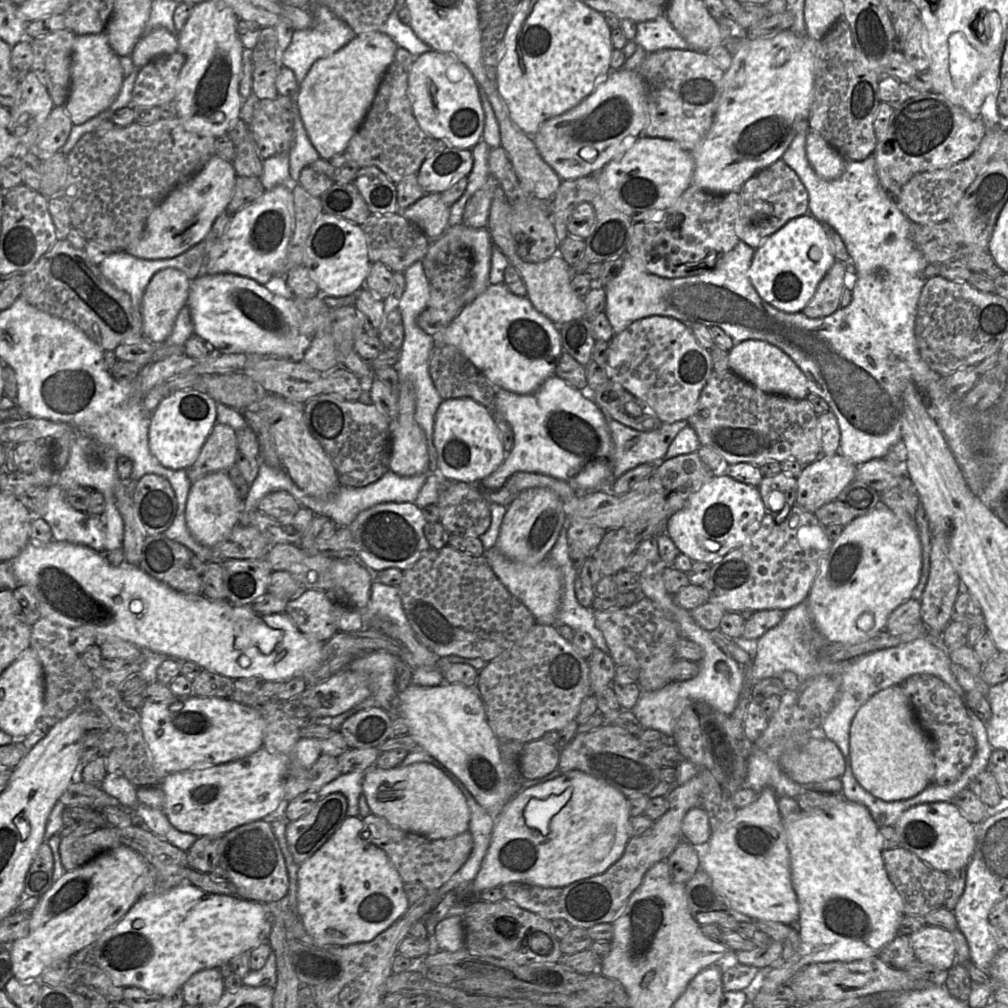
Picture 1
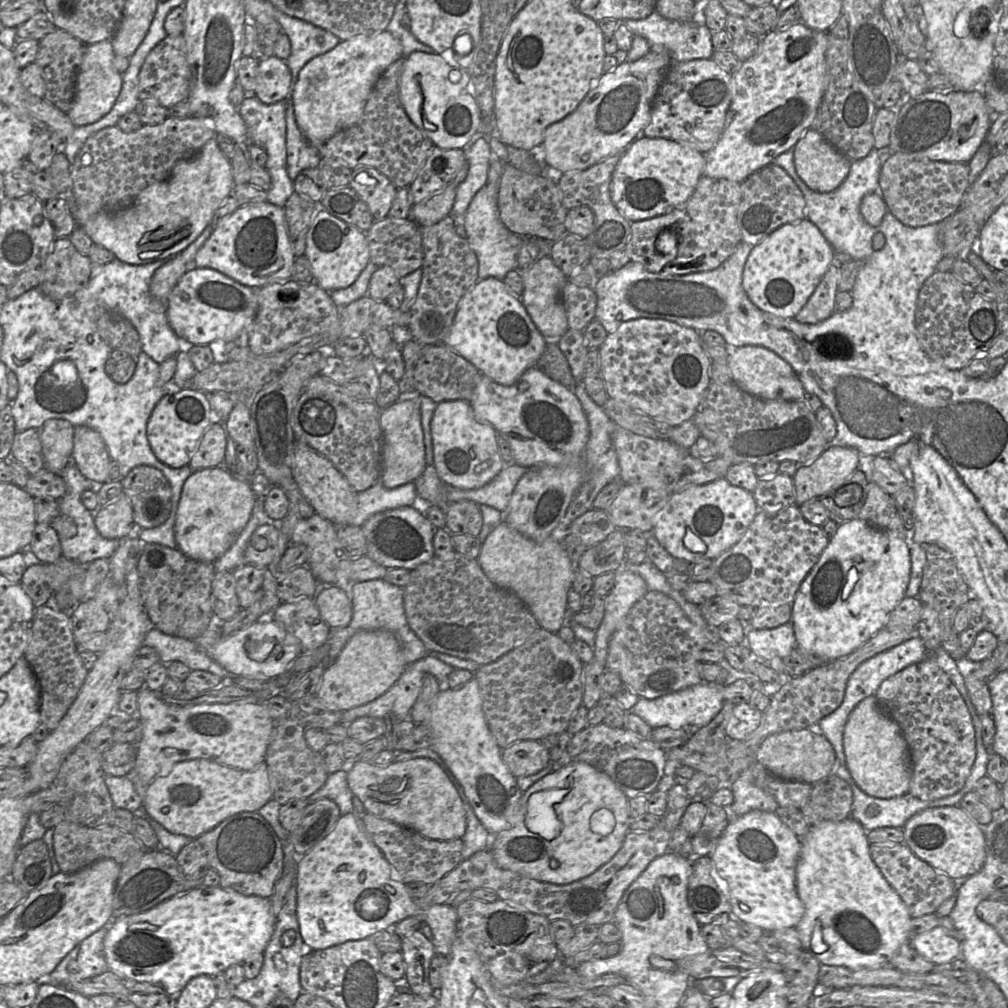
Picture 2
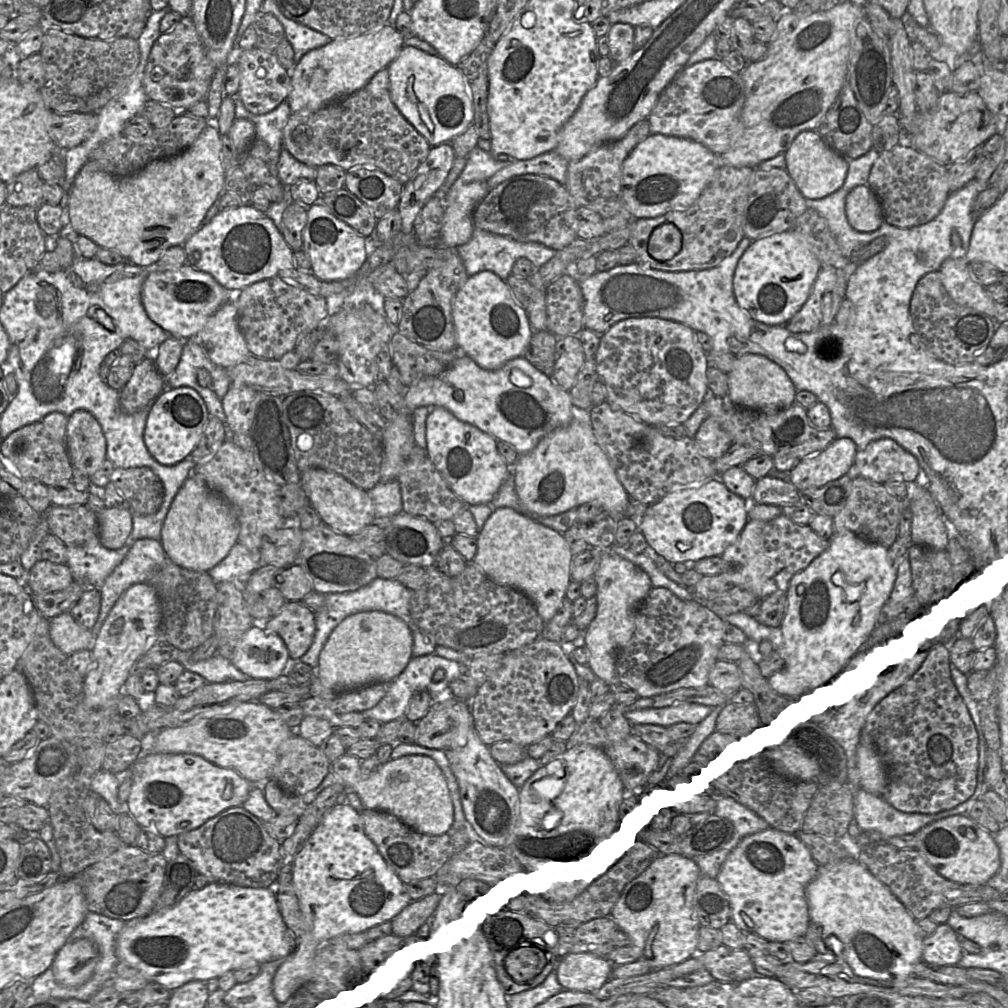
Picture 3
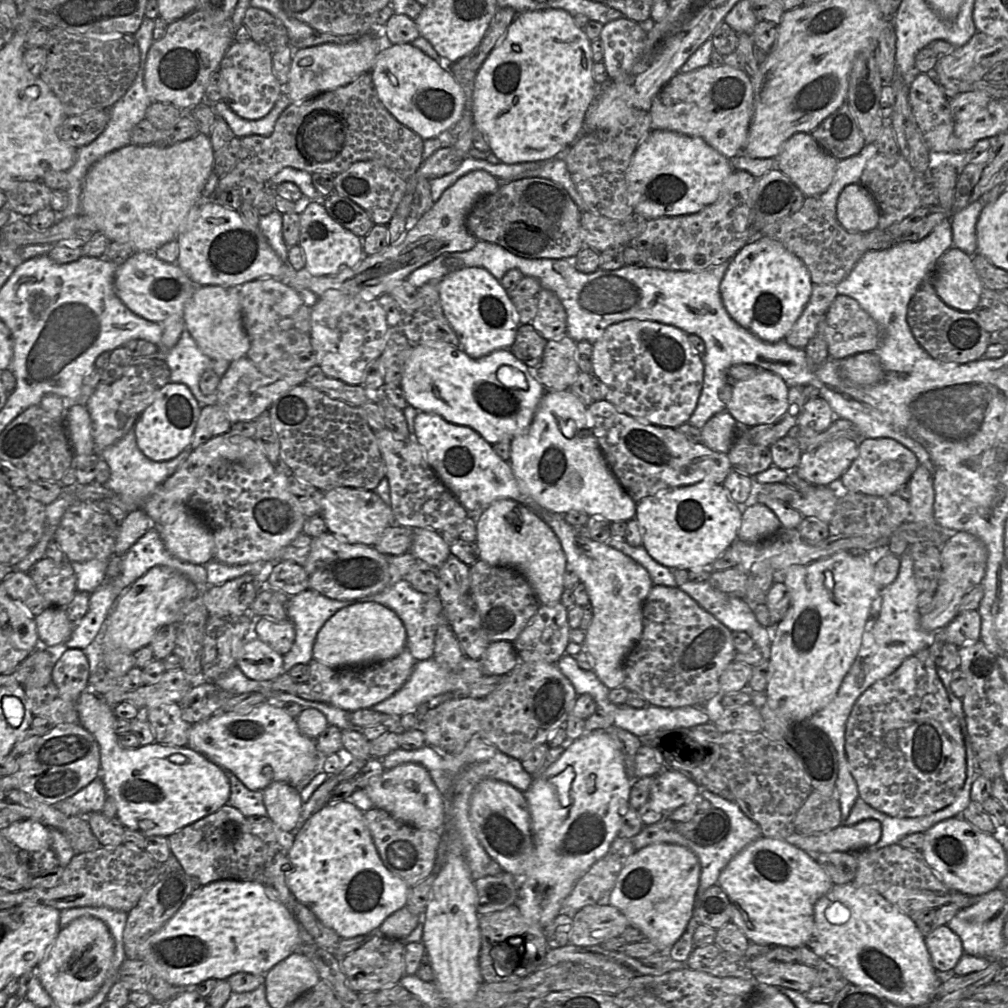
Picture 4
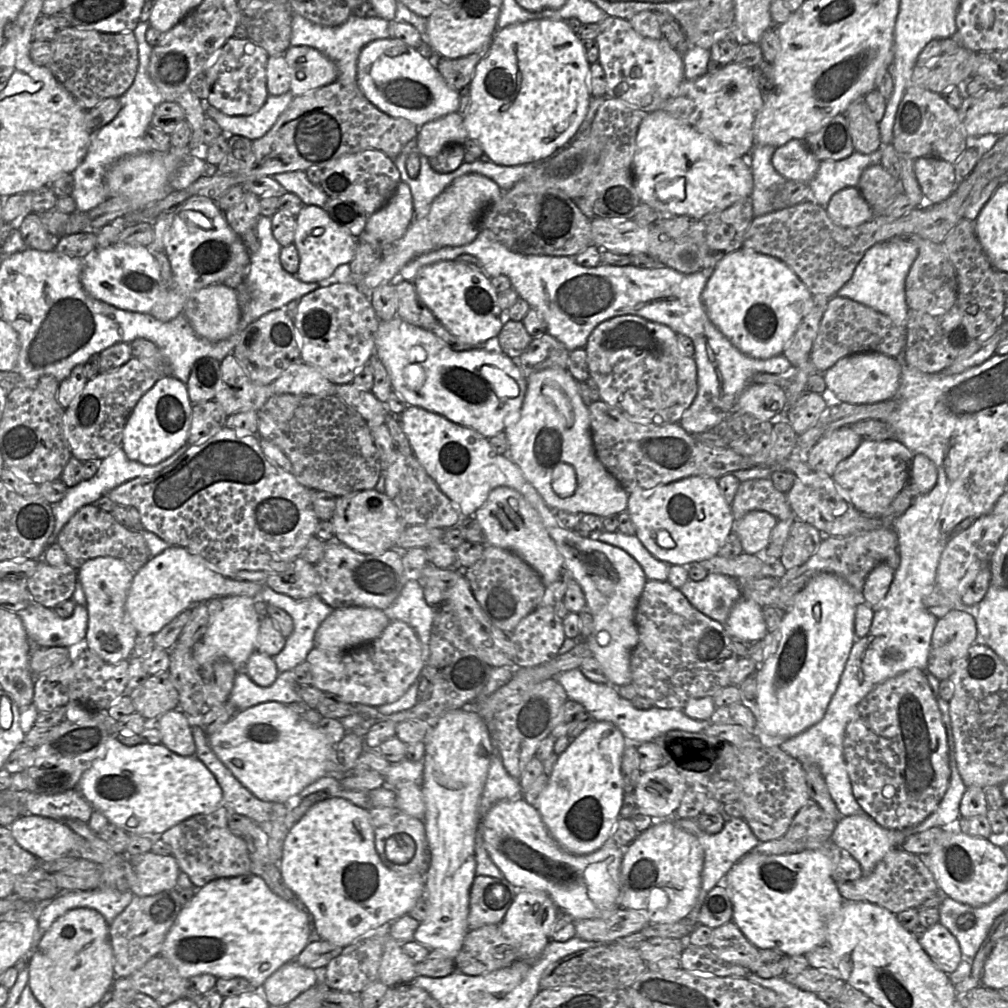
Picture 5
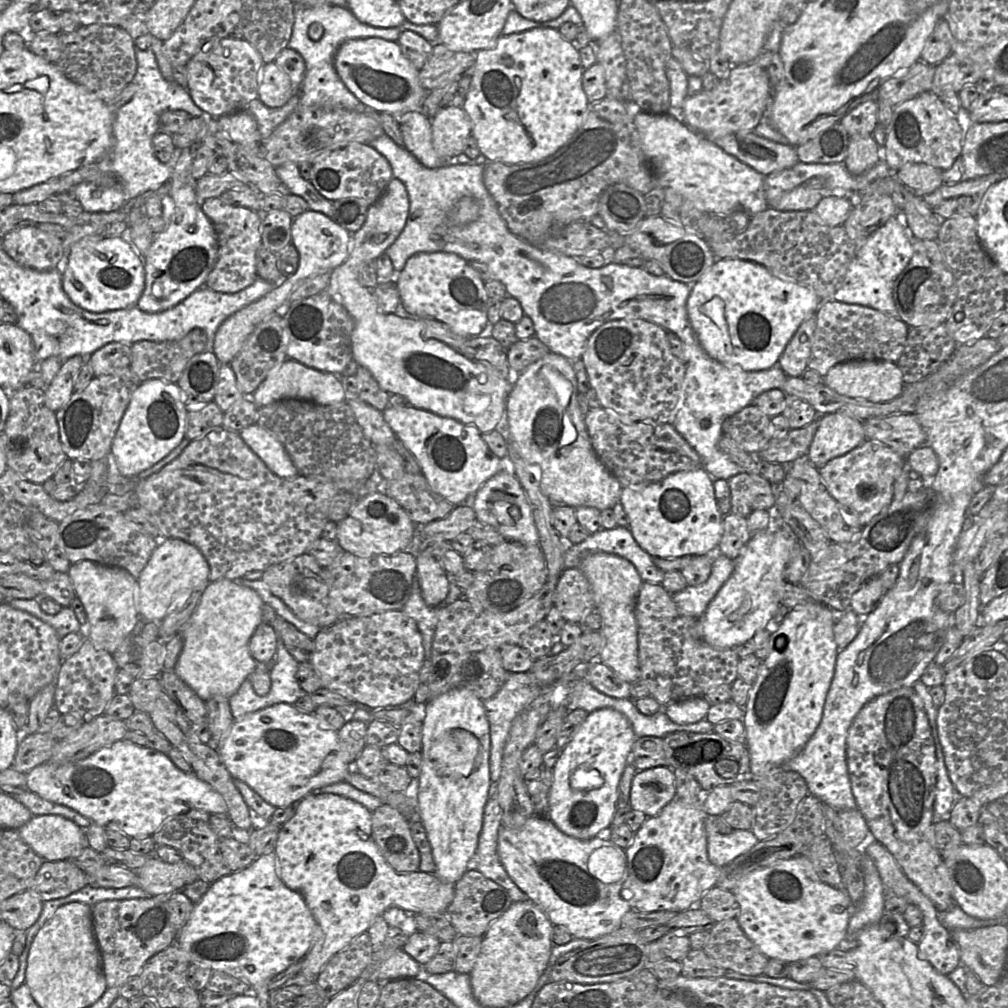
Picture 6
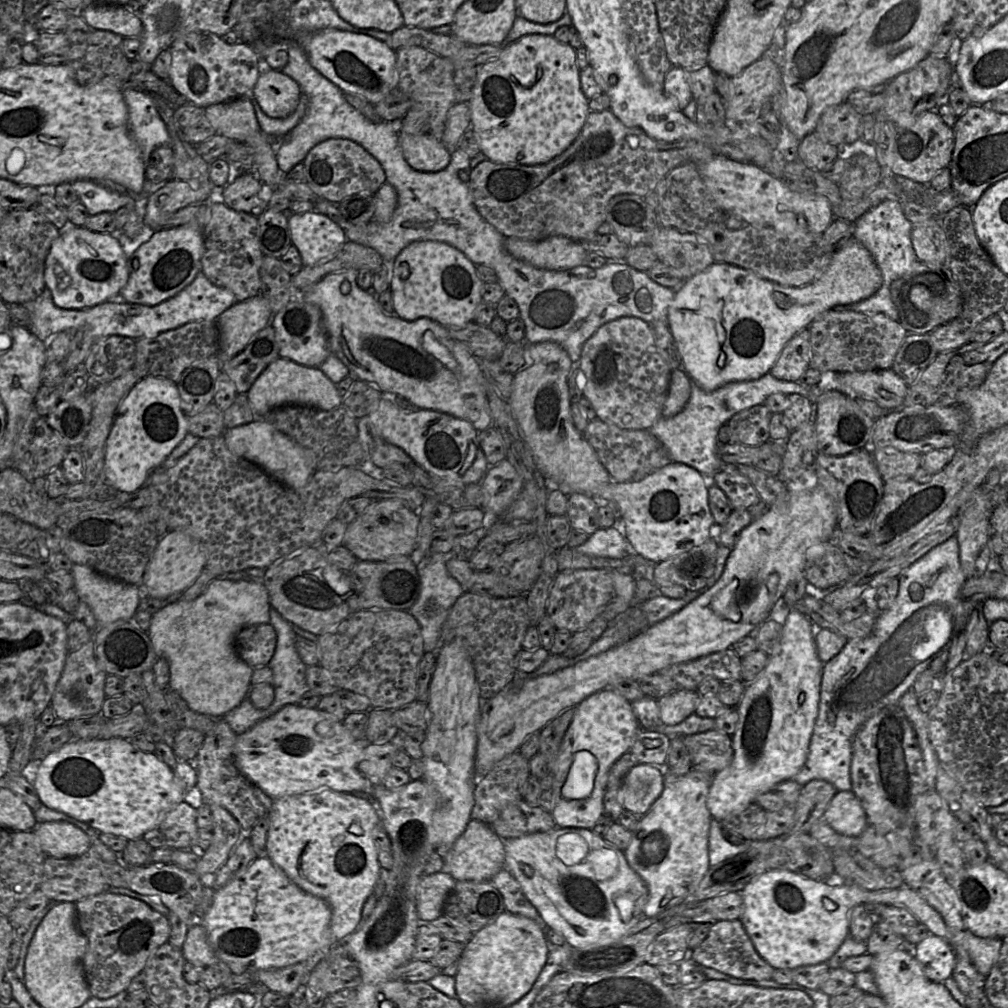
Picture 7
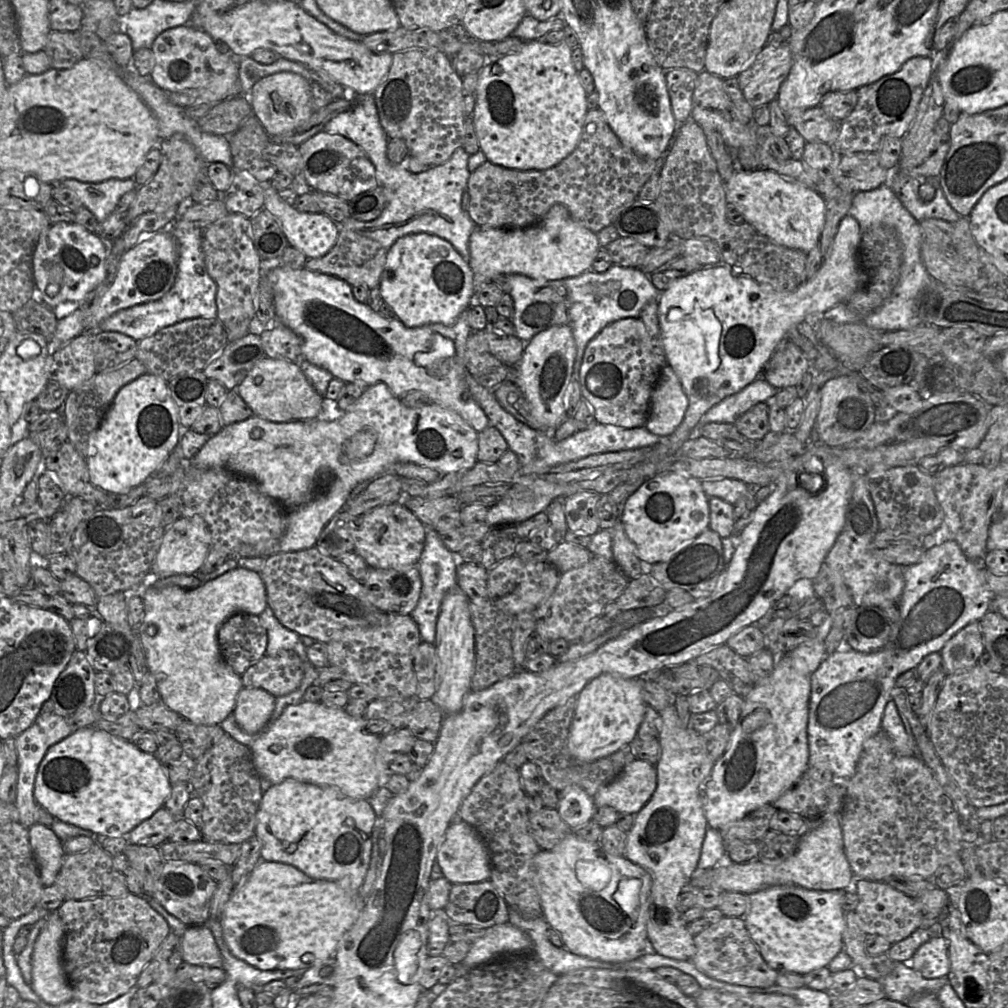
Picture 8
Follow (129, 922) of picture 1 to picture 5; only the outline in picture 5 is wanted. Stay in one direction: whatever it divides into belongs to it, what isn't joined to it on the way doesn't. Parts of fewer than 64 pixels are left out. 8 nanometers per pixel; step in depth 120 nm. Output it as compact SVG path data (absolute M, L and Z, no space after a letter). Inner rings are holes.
M249 873L215 879L196 889L194 897L182 907L167 933L159 955L173 964L186 979L200 974L211 974L216 978L243 977L261 990L271 974L285 963L295 961L312 940L320 939L313 932L309 913L280 898L261 877Z

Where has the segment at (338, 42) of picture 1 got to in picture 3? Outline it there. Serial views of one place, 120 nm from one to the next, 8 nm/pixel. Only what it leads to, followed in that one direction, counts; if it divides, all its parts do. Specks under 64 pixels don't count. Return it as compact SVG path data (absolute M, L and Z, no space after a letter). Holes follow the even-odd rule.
M281 11L271 14L274 15L283 26L286 39L293 48L294 66L305 53L312 49L322 47L331 40L330 37L320 31L286 18Z

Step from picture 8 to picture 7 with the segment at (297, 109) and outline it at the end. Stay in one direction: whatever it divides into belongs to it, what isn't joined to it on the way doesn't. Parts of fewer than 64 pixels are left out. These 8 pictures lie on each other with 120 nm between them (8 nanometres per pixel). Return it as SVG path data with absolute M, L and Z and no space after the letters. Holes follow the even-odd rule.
M266 68L260 72L253 94L263 112L271 118L284 118L297 108L301 88L280 70Z

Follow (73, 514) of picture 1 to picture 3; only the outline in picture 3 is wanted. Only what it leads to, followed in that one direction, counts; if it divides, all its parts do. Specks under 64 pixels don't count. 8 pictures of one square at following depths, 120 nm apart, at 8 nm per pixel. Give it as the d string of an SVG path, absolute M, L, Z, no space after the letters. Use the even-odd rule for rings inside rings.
M94 535L86 543L67 546L67 561L73 580L86 588L100 588L109 574L117 567L129 551L131 544L110 550Z

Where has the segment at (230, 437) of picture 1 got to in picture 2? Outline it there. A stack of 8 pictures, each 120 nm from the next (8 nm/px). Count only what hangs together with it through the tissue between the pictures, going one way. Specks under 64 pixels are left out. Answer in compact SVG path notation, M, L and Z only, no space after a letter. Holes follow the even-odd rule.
M211 424L203 434L190 463L192 472L223 464L227 445L226 432L221 424Z

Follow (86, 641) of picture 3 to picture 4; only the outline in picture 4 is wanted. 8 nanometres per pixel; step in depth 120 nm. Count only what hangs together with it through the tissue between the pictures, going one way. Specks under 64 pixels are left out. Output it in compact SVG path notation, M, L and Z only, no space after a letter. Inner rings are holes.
M50 607L35 617L39 643L44 647L52 647L64 644L73 632L74 623L68 618L65 607Z

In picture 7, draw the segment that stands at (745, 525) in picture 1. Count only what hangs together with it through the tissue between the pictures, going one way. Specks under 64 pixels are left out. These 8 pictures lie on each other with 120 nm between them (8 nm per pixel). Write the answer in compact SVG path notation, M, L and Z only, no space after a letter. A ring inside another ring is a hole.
M671 462L638 482L609 482L590 496L616 501L621 508L625 537L634 550L655 563L675 557L710 537L714 519L708 503L707 488L713 478L704 479L700 472L685 464Z

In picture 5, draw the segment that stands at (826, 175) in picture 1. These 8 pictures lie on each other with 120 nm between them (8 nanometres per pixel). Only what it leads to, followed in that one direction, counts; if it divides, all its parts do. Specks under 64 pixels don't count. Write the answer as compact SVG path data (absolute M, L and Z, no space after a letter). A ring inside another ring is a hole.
M792 139L775 148L771 162L775 170L787 180L803 183L809 183L815 177L820 164L800 139Z

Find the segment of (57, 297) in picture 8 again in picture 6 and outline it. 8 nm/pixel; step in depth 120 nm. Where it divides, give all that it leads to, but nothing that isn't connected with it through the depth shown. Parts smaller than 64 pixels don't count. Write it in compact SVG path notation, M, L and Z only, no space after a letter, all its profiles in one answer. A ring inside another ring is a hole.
M89 235L76 242L58 262L63 290L77 306L90 312L137 307L145 287L143 258L121 237Z

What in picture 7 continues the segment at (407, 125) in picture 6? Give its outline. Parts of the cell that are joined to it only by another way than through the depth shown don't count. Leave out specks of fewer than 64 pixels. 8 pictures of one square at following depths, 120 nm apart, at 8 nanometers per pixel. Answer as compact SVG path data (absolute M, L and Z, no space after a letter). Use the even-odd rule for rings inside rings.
M399 131L398 136L403 156L413 169L437 172L448 166L451 153L430 133L413 135Z

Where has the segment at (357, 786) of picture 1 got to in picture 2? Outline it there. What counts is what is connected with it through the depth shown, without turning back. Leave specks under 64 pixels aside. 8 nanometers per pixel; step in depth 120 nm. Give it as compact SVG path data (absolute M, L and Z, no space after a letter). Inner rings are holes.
M339 770L328 775L328 778L318 791L308 797L310 803L323 798L334 801L341 815L354 812L352 804L353 793L350 790L347 782L347 772Z

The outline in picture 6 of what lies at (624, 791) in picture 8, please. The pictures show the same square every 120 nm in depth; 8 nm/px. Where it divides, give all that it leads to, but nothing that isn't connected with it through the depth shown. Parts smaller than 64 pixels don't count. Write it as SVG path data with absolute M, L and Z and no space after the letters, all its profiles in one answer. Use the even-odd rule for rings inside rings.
M658 766L637 771L629 805L648 817L656 816L676 796L675 775L670 767Z

